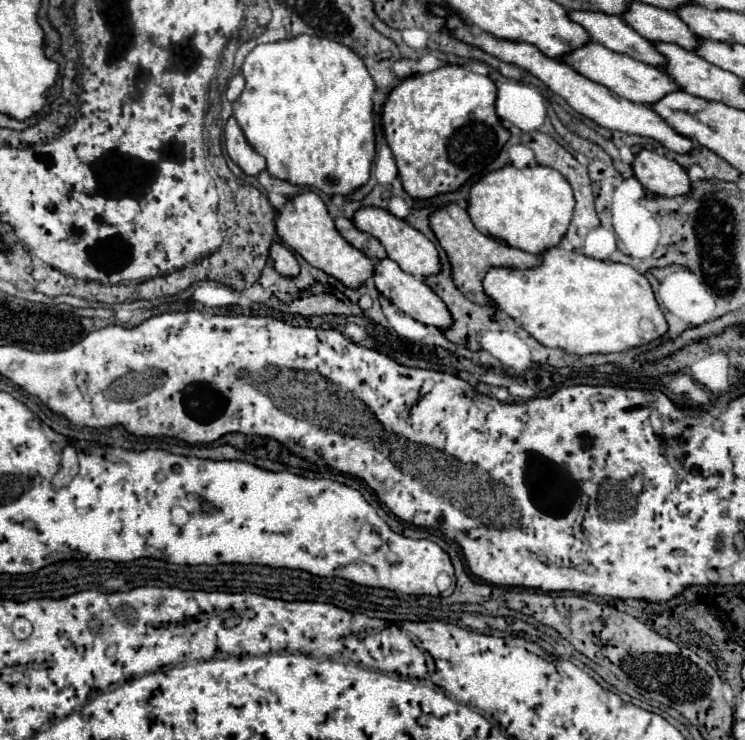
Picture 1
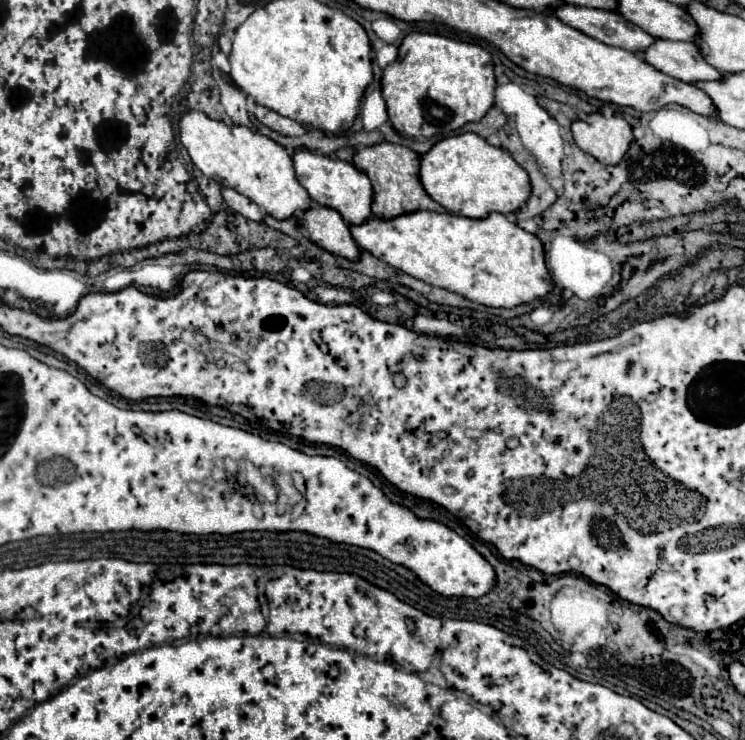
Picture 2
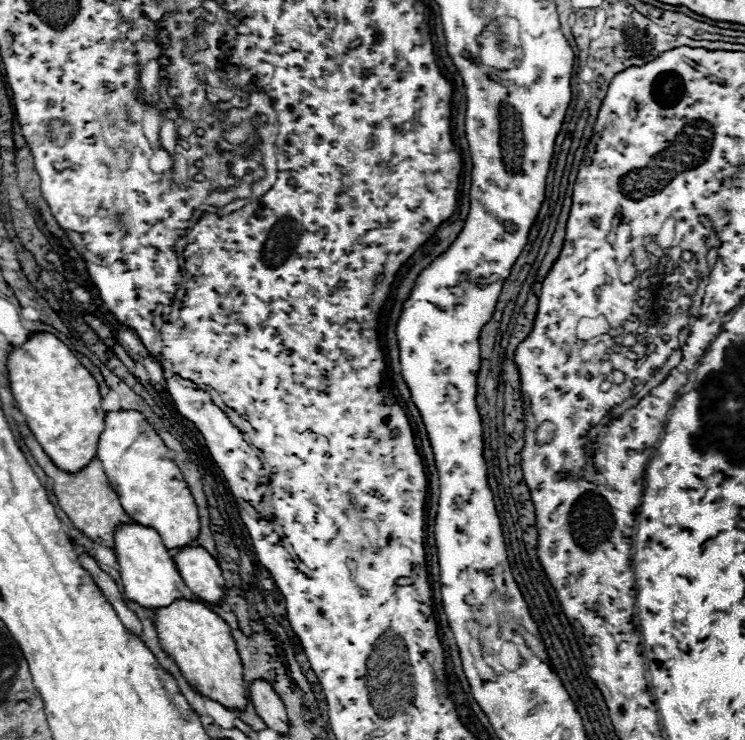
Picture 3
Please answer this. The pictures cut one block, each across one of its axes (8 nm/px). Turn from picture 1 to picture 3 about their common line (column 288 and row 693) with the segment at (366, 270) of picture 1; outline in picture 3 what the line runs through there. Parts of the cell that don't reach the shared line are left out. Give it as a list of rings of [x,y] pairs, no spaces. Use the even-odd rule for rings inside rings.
[[[176,600],[168,608],[160,608],[154,614],[160,646],[176,662],[188,684],[196,692],[226,708],[246,710],[250,698],[244,682],[242,660],[236,650],[230,626],[208,606],[192,600]]]

